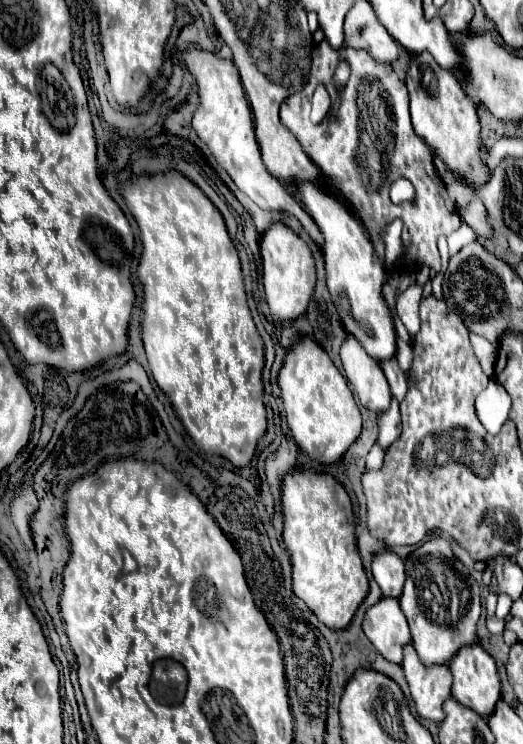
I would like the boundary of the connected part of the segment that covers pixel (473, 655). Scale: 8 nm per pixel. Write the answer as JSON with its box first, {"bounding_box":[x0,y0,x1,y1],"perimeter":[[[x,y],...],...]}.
{"bounding_box":[448,643,502,717],"perimeter":[[[472,643],[472,645],[464,645],[464,649],[460,649],[460,653],[456,653],[456,657],[452,657],[448,667],[454,677],[452,697],[458,703],[462,703],[464,707],[480,713],[482,717],[488,717],[488,713],[492,713],[492,709],[502,693],[502,683],[500,683],[500,675],[498,675],[494,659],[478,643]]]}

